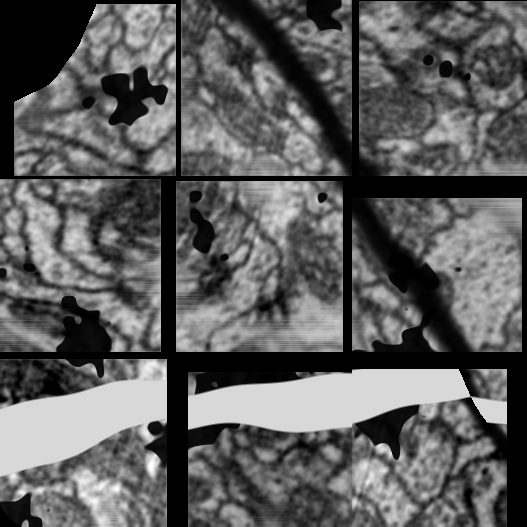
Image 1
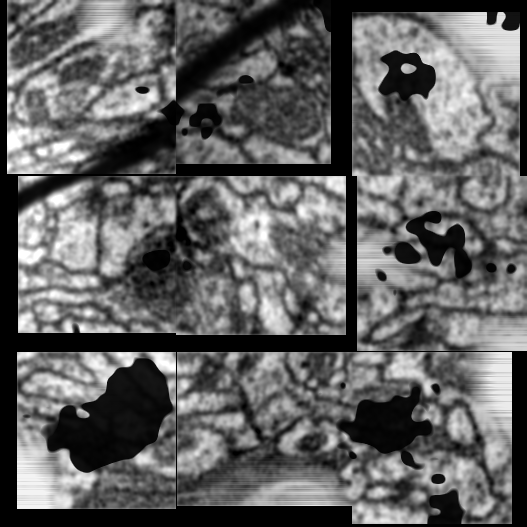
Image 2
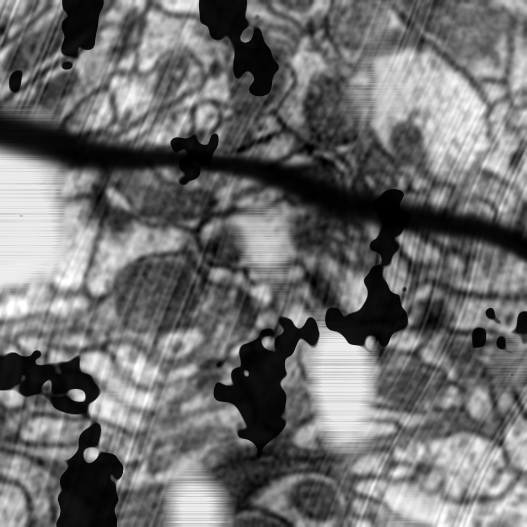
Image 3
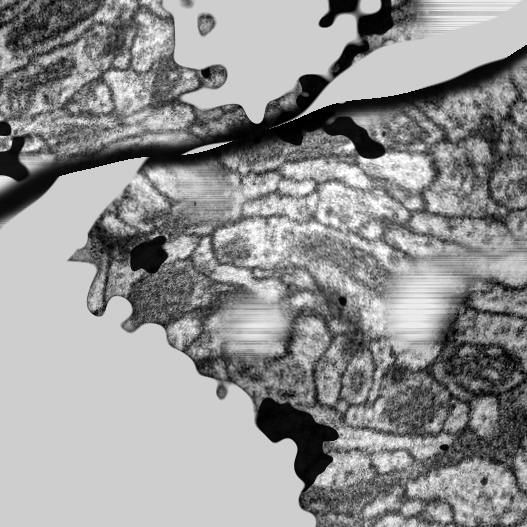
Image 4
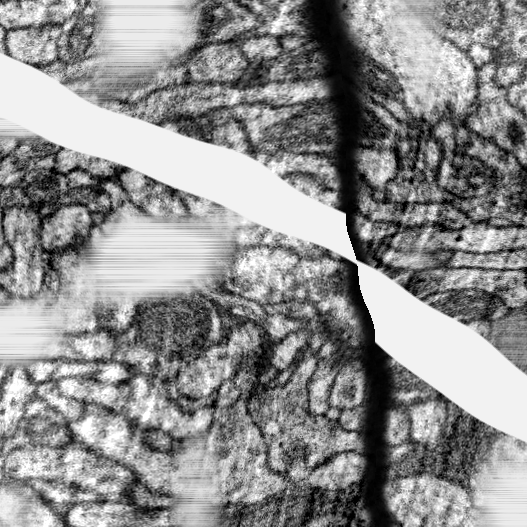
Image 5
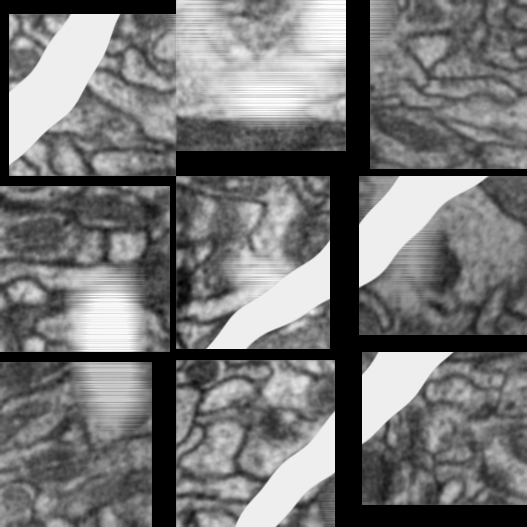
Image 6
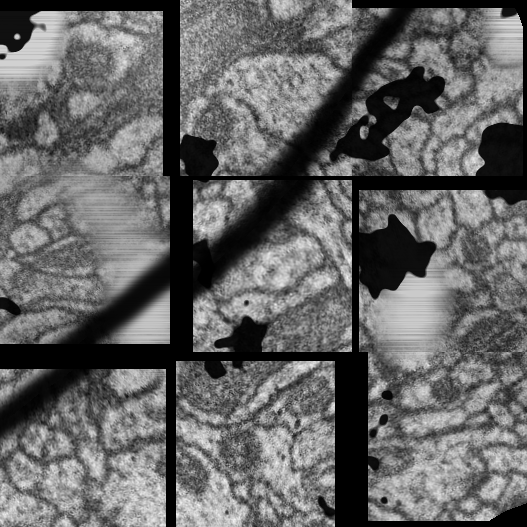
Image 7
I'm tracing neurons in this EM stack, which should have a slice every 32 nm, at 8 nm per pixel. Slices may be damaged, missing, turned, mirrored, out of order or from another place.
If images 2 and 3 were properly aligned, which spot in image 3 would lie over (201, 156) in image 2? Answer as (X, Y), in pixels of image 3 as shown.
(232, 188)

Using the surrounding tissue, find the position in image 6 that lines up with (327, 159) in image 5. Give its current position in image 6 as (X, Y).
(475, 365)

